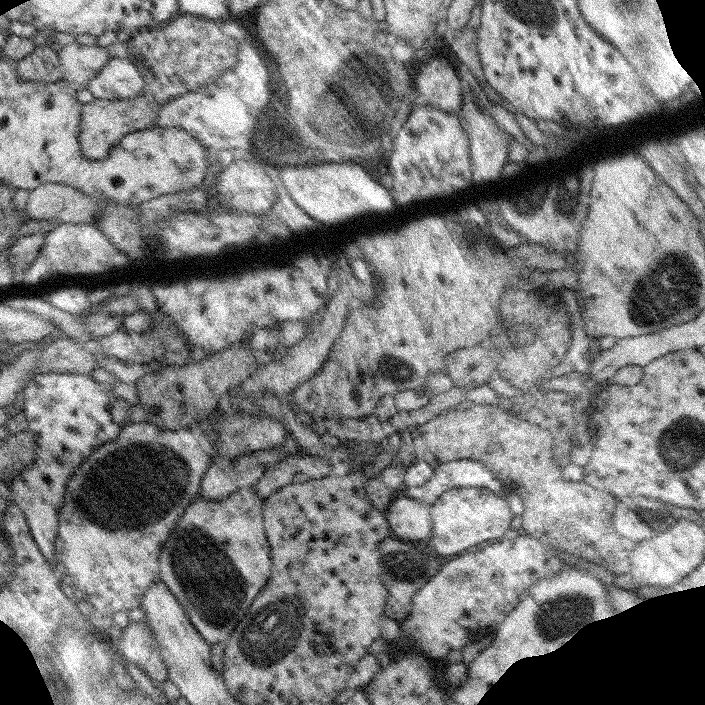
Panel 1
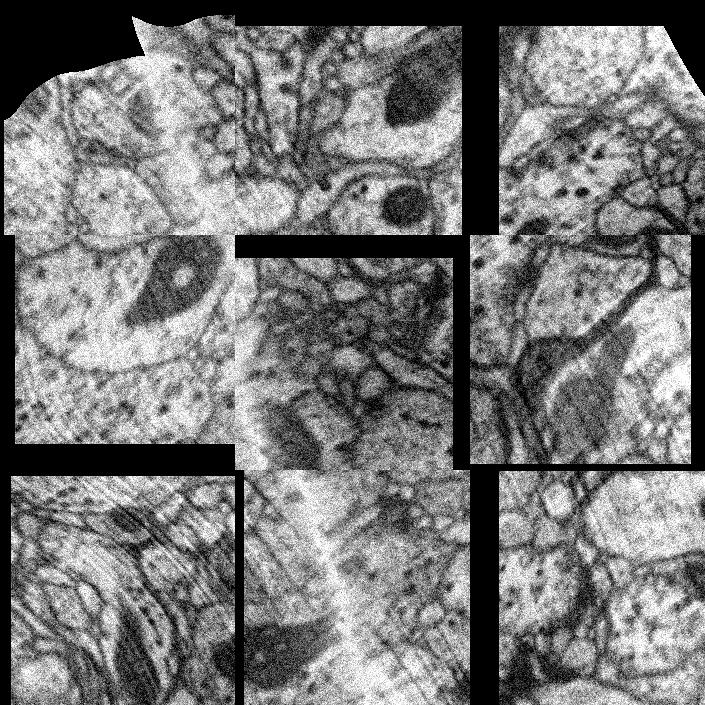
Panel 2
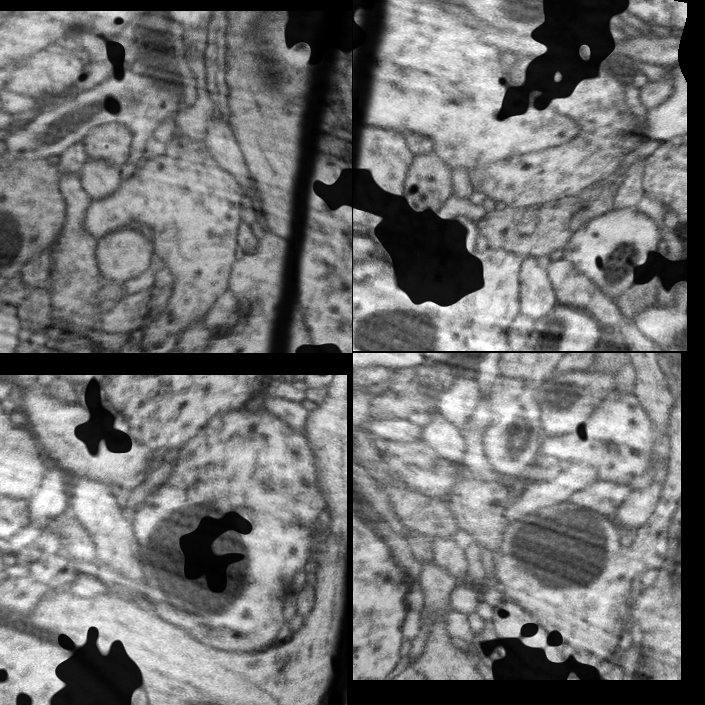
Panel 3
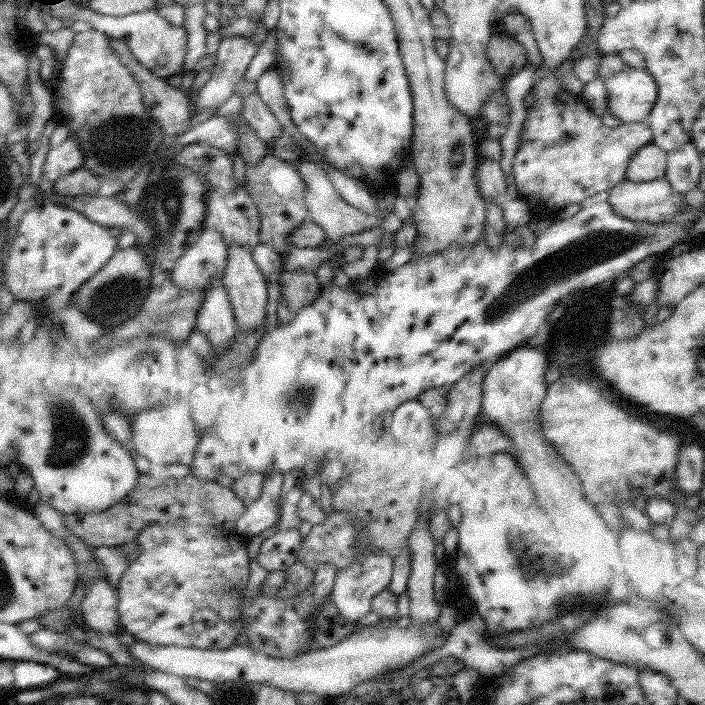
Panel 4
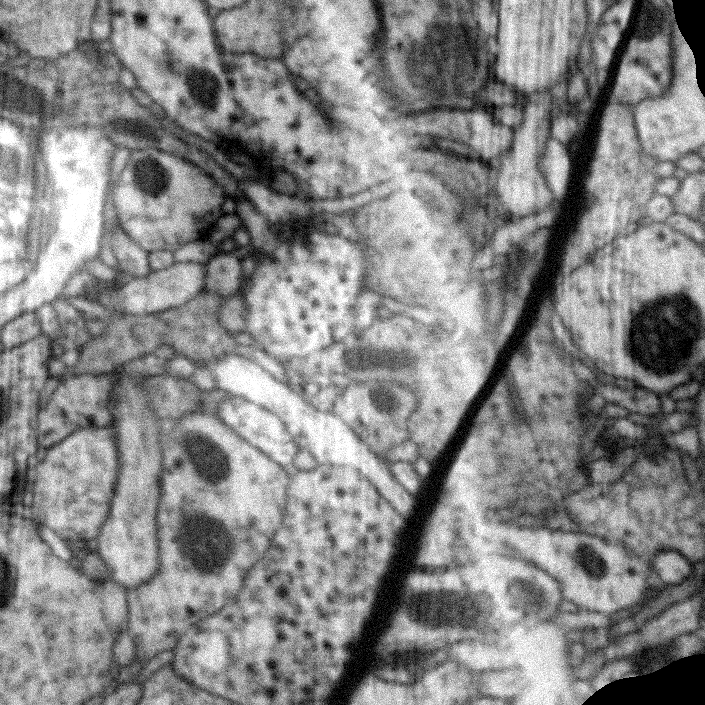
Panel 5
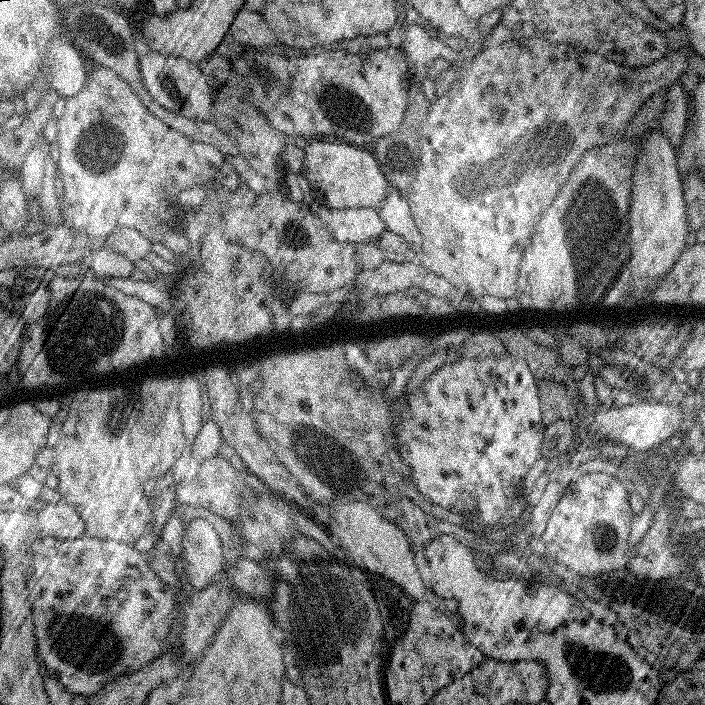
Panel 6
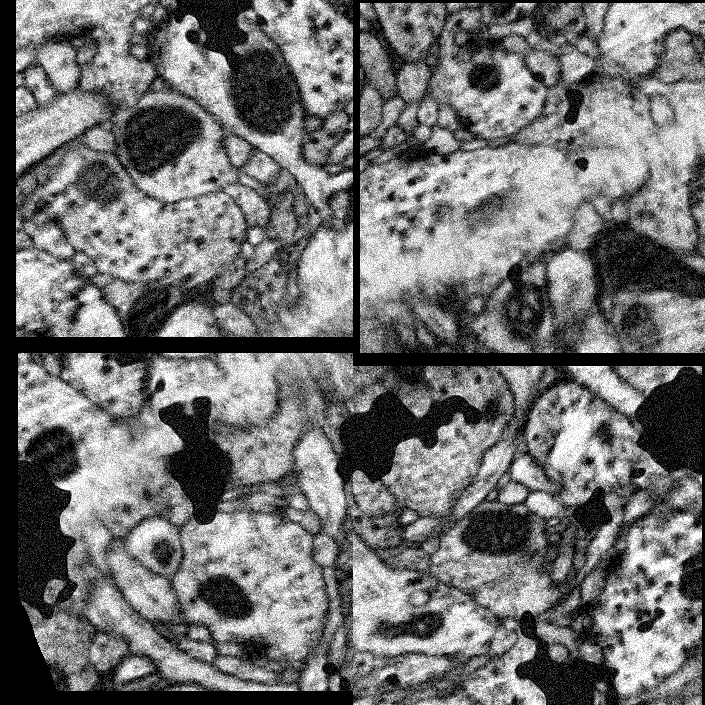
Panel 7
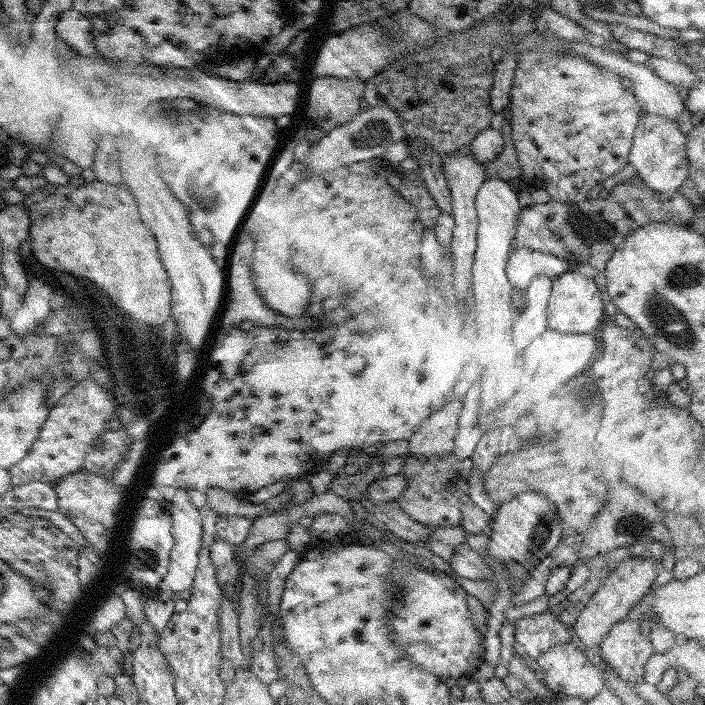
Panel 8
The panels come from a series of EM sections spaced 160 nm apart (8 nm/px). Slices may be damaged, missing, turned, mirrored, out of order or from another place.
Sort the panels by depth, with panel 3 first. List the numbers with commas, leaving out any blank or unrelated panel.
3, 4, 8, 7, 1, 6, 5, 2

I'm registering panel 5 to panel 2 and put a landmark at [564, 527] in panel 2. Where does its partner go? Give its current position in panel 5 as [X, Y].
[529, 135]

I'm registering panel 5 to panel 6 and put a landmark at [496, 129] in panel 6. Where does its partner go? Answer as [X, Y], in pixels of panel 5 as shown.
[315, 625]

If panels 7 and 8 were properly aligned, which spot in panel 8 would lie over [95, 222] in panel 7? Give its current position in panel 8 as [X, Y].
[601, 509]

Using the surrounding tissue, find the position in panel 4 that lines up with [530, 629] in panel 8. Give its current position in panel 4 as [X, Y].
[199, 73]

